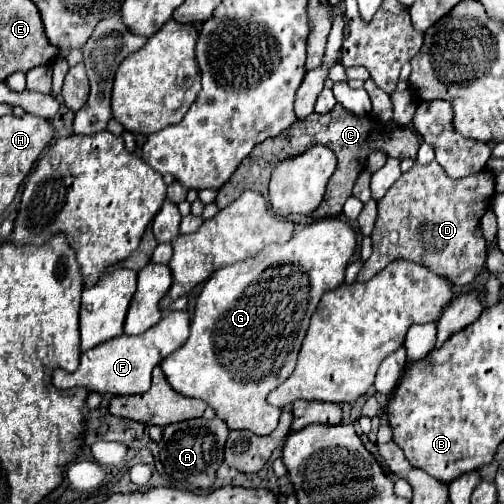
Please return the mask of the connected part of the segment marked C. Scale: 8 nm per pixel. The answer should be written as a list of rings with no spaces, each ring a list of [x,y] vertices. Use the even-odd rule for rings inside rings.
[[[336,103],[334,111],[330,111],[330,113],[324,113],[324,115],[312,113],[306,119],[296,121],[292,127],[288,127],[280,135],[276,135],[272,139],[266,139],[264,143],[256,145],[254,151],[234,171],[234,175],[230,177],[230,181],[224,187],[220,187],[220,191],[216,195],[216,205],[218,205],[218,209],[224,209],[230,201],[238,199],[246,191],[246,173],[248,173],[248,189],[258,191],[264,197],[268,197],[268,181],[270,181],[270,175],[272,175],[272,171],[276,169],[276,165],[280,161],[290,159],[290,157],[296,157],[296,155],[304,153],[308,147],[312,147],[312,145],[326,145],[326,147],[330,147],[336,153],[336,157],[342,157],[342,163],[336,167],[334,175],[328,181],[326,201],[320,207],[318,219],[340,217],[342,205],[352,195],[352,185],[354,185],[354,181],[356,181],[360,169],[364,167],[366,157],[368,157],[368,153],[372,149],[380,149],[386,155],[396,157],[396,159],[404,159],[404,157],[412,157],[414,159],[416,157],[418,147],[420,147],[420,141],[418,141],[418,137],[416,137],[414,131],[410,131],[408,127],[394,127],[392,129],[392,135],[388,135],[388,133],[390,133],[388,127],[382,127],[376,119],[366,117],[366,115],[350,113],[340,103]]]

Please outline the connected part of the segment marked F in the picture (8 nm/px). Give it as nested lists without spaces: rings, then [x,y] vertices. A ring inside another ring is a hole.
[[[170,311],[164,313],[162,319],[150,327],[146,333],[138,337],[120,335],[112,341],[104,341],[96,345],[94,349],[82,353],[80,365],[74,373],[68,373],[64,369],[54,369],[52,383],[56,389],[74,389],[84,387],[92,393],[100,395],[136,395],[144,393],[150,387],[150,373],[152,369],[172,351],[176,351],[190,333],[190,317],[186,311]]]

